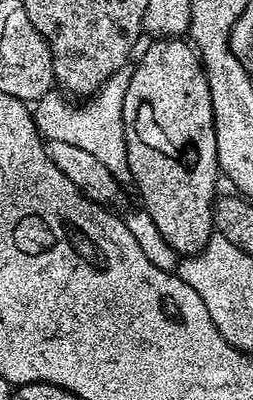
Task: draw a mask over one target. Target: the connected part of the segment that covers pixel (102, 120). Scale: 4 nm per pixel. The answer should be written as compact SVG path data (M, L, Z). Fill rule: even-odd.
M128 66L120 67L94 95L88 96L84 101L70 101L60 90L50 89L46 95L36 99L31 107L33 122L36 123L42 139L64 141L76 145L78 149L87 149L87 153L95 153L95 157L103 161L107 169L111 169L113 176L122 185L128 184L131 179L123 129L123 97L127 91L130 74Z

